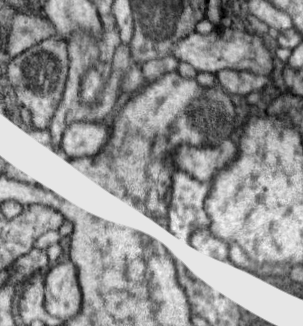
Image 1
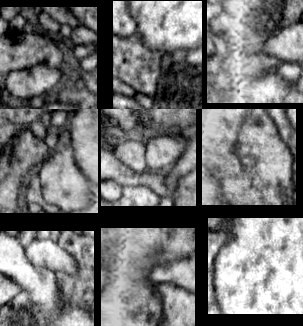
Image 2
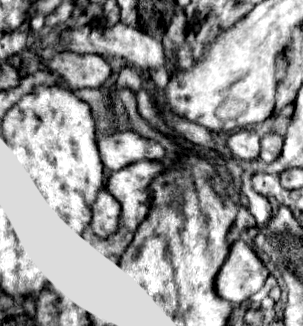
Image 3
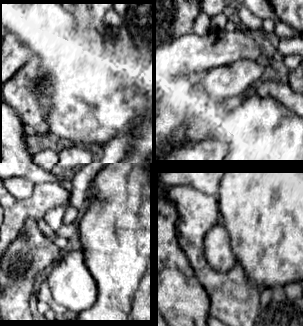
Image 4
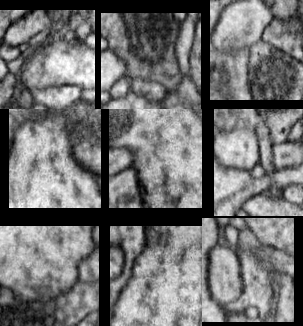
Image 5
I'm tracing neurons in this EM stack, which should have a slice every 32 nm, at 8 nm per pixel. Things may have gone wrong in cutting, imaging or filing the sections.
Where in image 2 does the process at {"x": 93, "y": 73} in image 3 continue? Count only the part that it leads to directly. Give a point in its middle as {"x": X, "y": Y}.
{"x": 41, "y": 80}

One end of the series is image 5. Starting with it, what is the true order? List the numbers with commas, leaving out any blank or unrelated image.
5, 1, 2, 4, 3

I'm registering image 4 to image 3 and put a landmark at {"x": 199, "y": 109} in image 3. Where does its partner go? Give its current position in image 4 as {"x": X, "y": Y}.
{"x": 114, "y": 121}

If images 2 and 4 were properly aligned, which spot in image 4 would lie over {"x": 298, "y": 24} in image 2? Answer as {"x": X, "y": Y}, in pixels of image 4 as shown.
{"x": 189, "y": 34}

